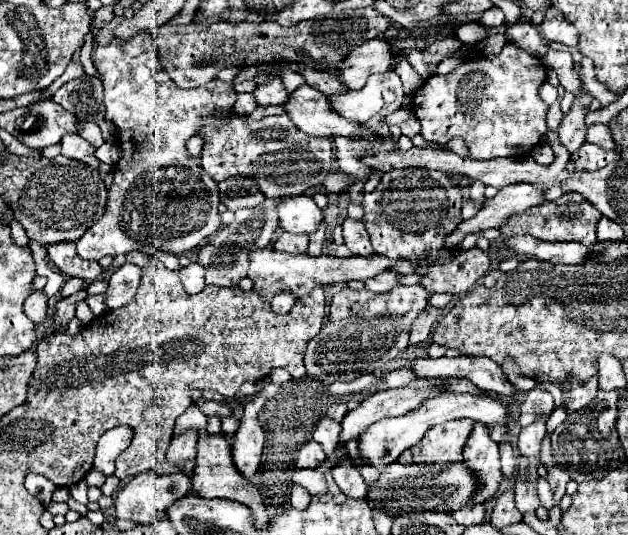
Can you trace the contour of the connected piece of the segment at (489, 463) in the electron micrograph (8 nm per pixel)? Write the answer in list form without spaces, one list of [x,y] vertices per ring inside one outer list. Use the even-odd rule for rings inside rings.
[[[480,423],[474,425],[464,445],[464,461],[468,469],[472,469],[474,475],[478,477],[478,483],[484,485],[480,487],[474,503],[484,503],[486,499],[494,497],[498,491],[498,483],[502,479],[502,471],[500,471],[498,443],[492,441],[486,425]]]

